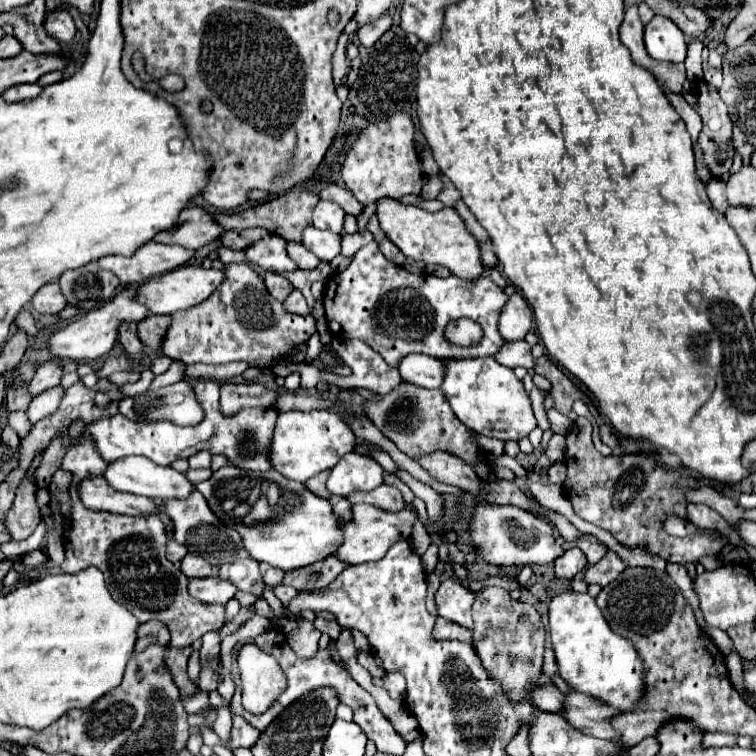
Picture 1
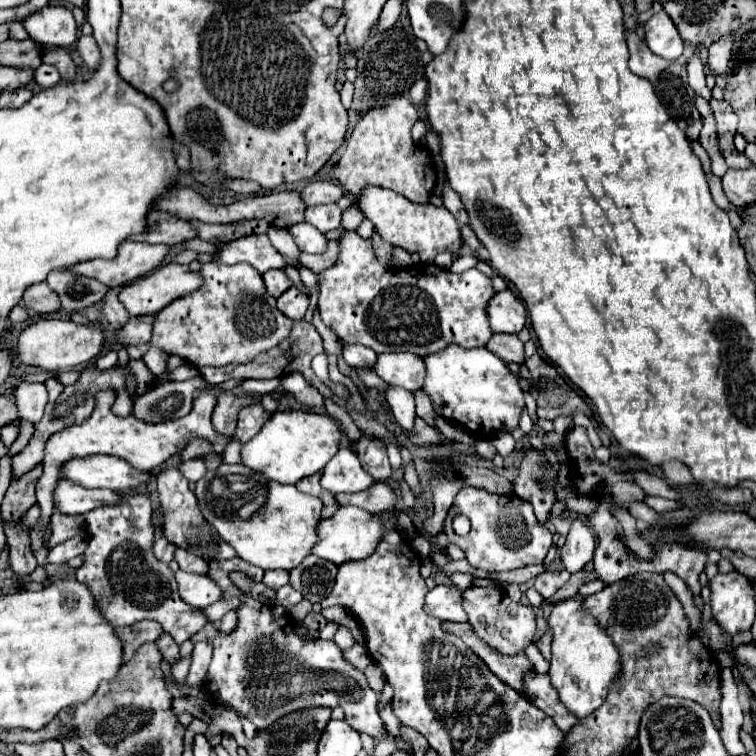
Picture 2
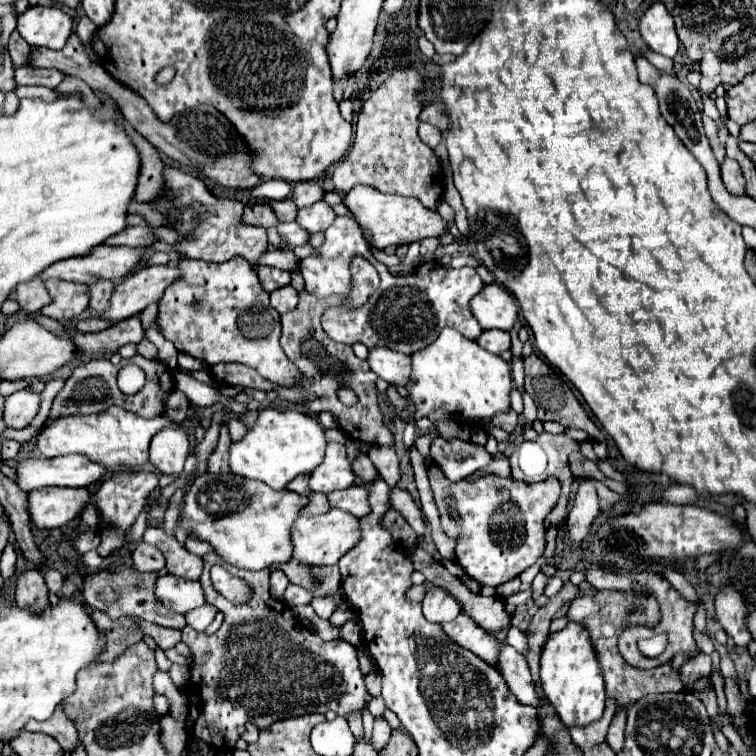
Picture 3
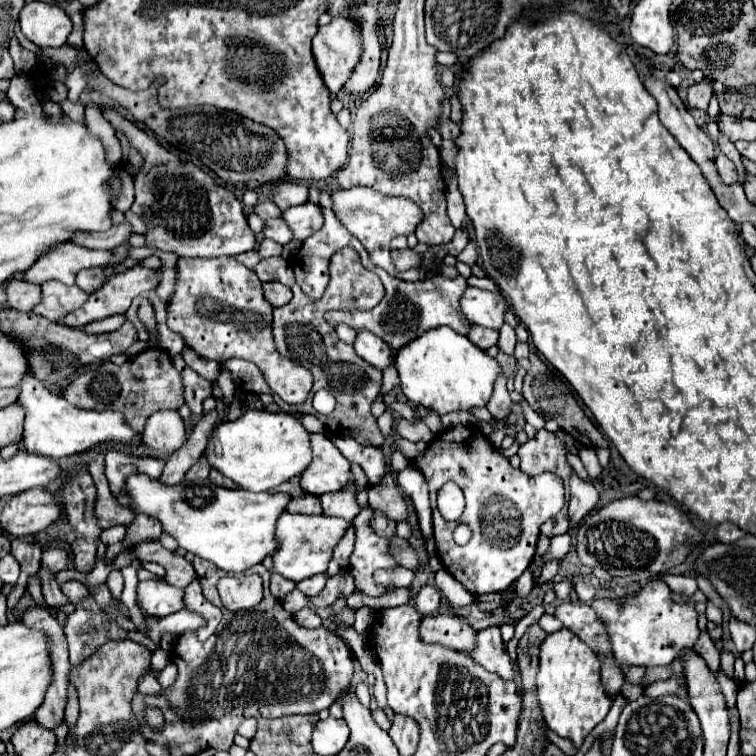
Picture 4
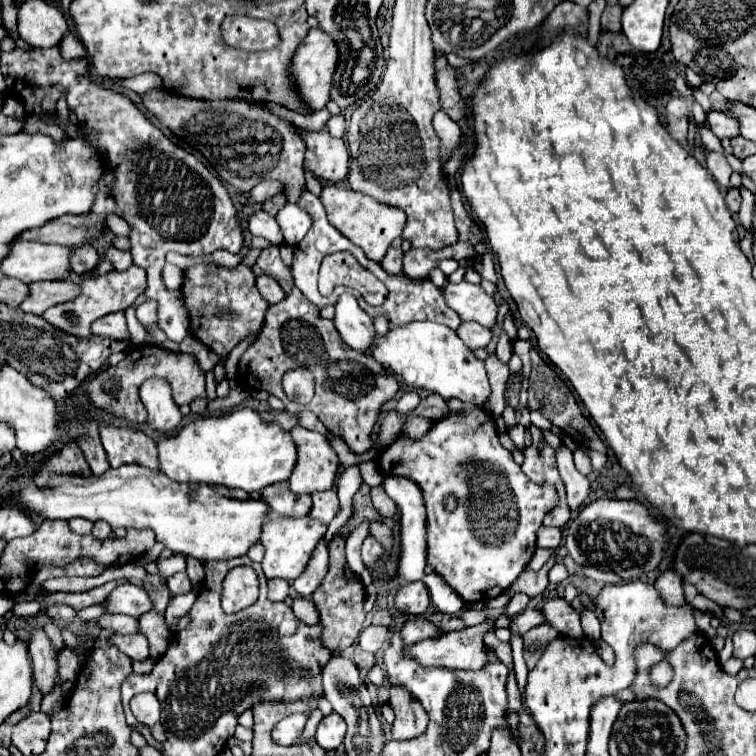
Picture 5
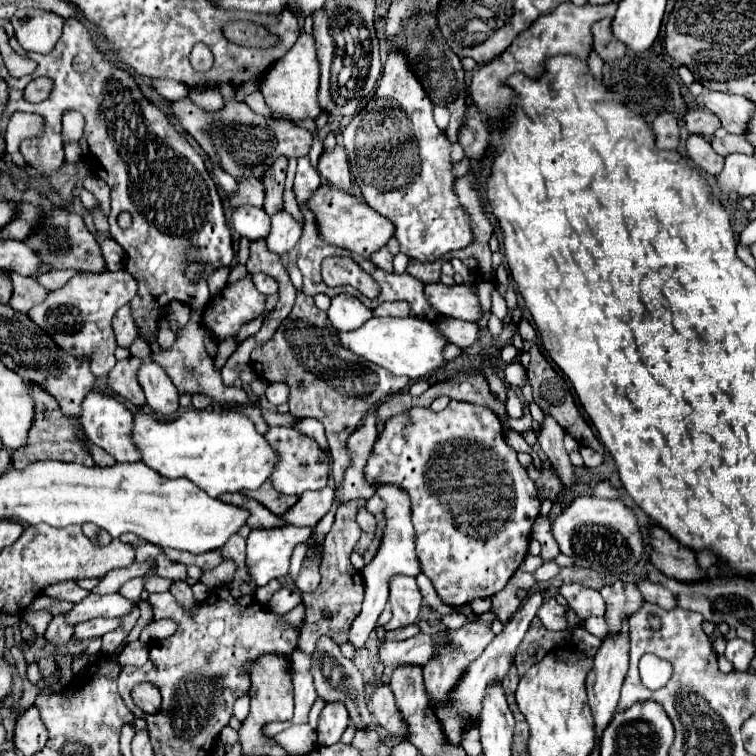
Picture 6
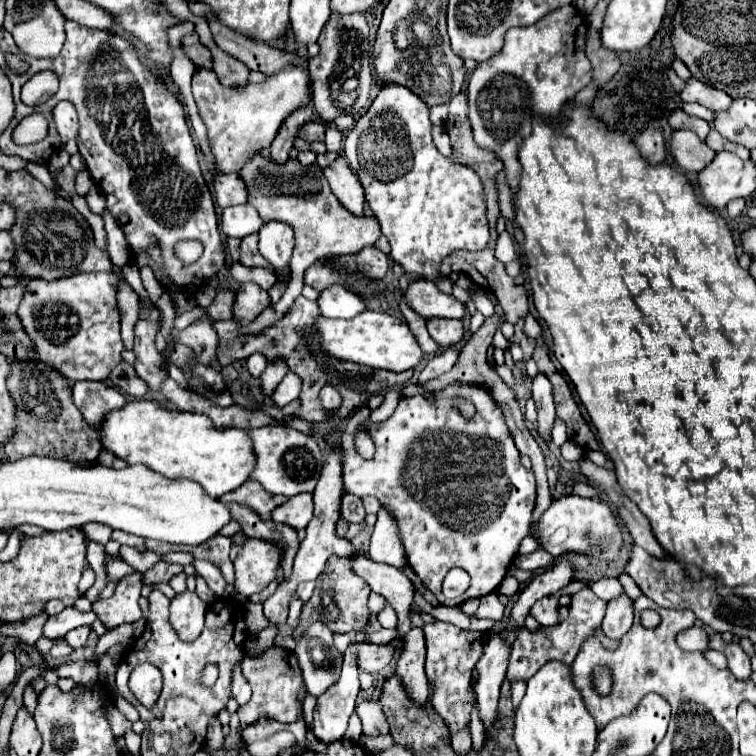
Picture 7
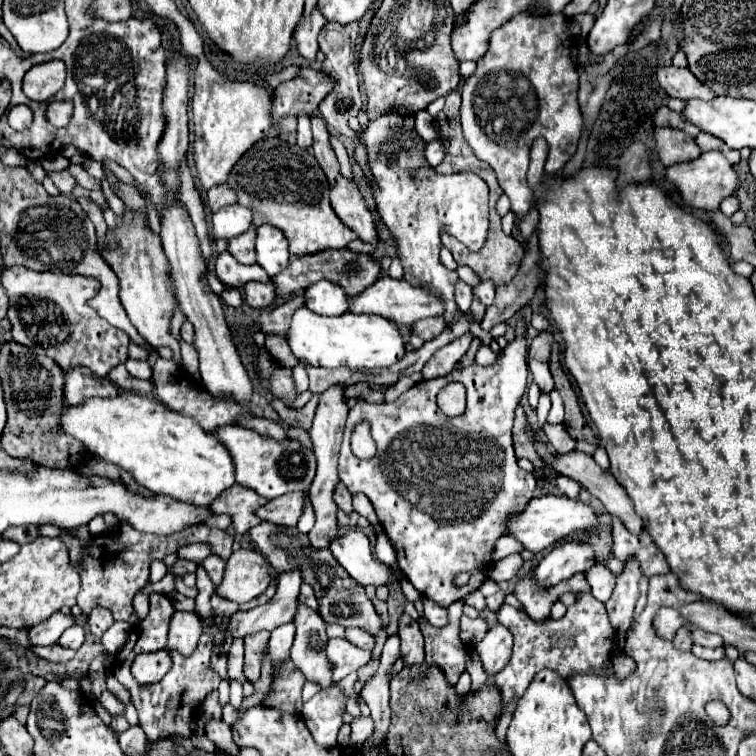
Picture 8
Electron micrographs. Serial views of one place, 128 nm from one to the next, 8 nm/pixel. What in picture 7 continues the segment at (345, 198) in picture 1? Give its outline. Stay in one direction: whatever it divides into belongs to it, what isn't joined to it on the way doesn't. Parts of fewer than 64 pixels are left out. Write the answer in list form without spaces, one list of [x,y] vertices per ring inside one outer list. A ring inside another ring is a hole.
[[[238,172],[216,176],[214,192],[216,192],[216,200],[218,200],[220,208],[228,208],[228,206],[248,202],[246,184],[242,184],[242,178],[238,176]]]

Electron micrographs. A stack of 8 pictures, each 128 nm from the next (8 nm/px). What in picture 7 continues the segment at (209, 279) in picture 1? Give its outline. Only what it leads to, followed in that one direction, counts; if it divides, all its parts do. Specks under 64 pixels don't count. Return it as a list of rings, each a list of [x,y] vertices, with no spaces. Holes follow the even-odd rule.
[[[82,272],[60,280],[42,280],[36,278],[28,284],[28,290],[18,308],[18,316],[24,324],[24,330],[34,340],[36,352],[42,356],[42,362],[54,366],[68,380],[98,380],[106,382],[110,372],[122,362],[120,352],[124,350],[120,340],[120,314],[116,304],[120,278],[114,272]]]

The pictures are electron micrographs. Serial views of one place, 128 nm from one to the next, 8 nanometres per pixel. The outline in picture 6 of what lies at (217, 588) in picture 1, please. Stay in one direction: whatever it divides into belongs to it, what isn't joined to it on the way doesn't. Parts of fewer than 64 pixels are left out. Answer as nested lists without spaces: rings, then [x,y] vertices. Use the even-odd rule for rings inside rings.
[[[90,592],[82,602],[74,604],[74,608],[70,612],[66,612],[66,620],[70,624],[78,624],[78,622],[86,622],[86,620],[96,618],[96,616],[106,616],[106,618],[126,616],[136,606],[138,606],[138,602],[128,600],[118,592],[104,594],[104,596]]]

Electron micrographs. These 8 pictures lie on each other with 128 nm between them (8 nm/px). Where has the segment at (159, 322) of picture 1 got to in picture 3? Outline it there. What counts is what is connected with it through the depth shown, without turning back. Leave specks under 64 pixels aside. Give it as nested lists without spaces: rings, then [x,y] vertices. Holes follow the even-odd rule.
[[[132,316],[122,322],[112,324],[110,328],[106,328],[102,332],[96,332],[96,334],[74,332],[72,336],[74,336],[76,348],[78,348],[78,356],[82,356],[82,354],[108,356],[108,354],[118,352],[118,348],[124,344],[130,344],[130,342],[138,344],[144,338],[144,328],[140,324],[140,318]]]

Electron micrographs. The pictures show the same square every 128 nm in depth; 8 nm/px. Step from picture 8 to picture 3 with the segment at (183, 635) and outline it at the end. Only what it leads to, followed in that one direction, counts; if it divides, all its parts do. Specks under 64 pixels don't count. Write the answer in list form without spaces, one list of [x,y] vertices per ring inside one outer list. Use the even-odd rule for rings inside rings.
[[[146,528],[144,542],[158,546],[166,556],[166,570],[174,576],[198,580],[202,576],[202,558],[190,554],[174,536],[162,528]]]

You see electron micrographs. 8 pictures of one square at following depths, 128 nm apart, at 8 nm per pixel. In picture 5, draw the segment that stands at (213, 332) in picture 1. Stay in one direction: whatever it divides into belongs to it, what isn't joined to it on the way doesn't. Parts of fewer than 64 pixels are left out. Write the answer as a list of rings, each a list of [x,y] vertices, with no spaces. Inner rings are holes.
[[[194,264],[186,268],[182,298],[190,320],[190,332],[218,356],[228,354],[244,338],[258,336],[268,310],[266,300],[256,288],[256,276],[252,268],[244,264],[236,268],[224,268],[218,264]],[[306,368],[290,370],[282,378],[282,390],[292,402],[308,404],[314,396],[314,376]]]

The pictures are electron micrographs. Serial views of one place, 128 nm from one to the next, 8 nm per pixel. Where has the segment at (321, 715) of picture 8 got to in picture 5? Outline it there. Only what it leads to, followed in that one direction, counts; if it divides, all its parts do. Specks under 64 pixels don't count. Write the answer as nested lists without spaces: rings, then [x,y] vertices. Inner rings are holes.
[[[386,476],[384,478],[384,488],[386,494],[396,502],[398,512],[402,516],[402,556],[400,556],[400,566],[398,566],[398,574],[392,580],[392,584],[406,584],[406,582],[414,582],[414,580],[422,580],[424,578],[424,566],[426,566],[426,506],[424,506],[424,496],[422,490],[414,484],[414,480],[410,478],[402,478],[402,476]],[[332,712],[330,716],[324,716],[322,722],[318,724],[316,742],[324,750],[336,750],[342,744],[344,736],[346,736],[346,722],[336,712]]]

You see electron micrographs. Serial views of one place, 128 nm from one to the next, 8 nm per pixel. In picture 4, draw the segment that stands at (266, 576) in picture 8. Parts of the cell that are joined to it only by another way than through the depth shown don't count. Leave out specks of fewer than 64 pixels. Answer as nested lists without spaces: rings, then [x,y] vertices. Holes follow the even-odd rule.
[[[284,512],[276,524],[280,550],[274,554],[274,568],[272,572],[278,572],[294,582],[300,582],[304,578],[310,578],[318,572],[328,570],[328,562],[332,558],[332,552],[338,544],[338,540],[346,534],[350,528],[350,520],[340,520],[336,516],[302,516],[302,514],[290,514]]]

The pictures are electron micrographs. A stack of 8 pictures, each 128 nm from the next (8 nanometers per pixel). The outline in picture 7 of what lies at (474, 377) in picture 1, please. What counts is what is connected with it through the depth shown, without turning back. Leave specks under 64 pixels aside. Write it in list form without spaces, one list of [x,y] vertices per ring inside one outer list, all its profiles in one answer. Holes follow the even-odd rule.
[[[366,310],[352,320],[330,320],[320,316],[314,328],[316,334],[322,338],[322,350],[338,360],[350,360],[362,366],[384,368],[390,372],[404,372],[416,368],[426,356],[408,322],[400,314]]]

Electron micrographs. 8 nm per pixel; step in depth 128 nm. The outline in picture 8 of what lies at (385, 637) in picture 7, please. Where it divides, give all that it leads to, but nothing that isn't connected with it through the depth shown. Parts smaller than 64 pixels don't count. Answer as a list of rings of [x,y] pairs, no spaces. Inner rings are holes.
[[[348,628],[346,640],[358,648],[374,648],[374,644],[376,644],[376,636],[370,636],[368,632],[362,632],[360,628]]]

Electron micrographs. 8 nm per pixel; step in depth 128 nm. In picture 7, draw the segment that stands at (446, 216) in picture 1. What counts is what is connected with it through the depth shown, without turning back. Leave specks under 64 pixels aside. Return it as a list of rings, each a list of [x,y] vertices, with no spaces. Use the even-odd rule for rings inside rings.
[[[258,154],[242,166],[240,176],[248,186],[248,194],[250,194],[248,204],[260,212],[262,220],[286,222],[294,228],[294,234],[296,234],[296,248],[290,260],[290,268],[292,268],[290,284],[286,286],[286,292],[276,306],[268,306],[254,322],[242,328],[242,334],[254,334],[254,332],[262,332],[264,328],[274,324],[290,310],[290,304],[302,292],[302,286],[304,286],[302,276],[306,268],[314,264],[314,260],[328,254],[342,256],[342,254],[360,252],[362,248],[372,246],[382,236],[382,230],[378,220],[374,220],[374,216],[370,214],[354,216],[352,212],[346,212],[346,208],[342,208],[342,204],[330,192],[330,186],[326,184],[324,174],[318,166],[304,168],[298,160],[288,160],[286,164],[280,166],[280,164],[274,164],[268,156]]]

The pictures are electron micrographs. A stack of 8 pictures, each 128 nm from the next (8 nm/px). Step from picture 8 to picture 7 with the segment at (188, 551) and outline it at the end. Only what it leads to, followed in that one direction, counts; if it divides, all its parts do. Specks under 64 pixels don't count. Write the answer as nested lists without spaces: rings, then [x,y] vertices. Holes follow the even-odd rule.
[[[172,552],[172,554],[164,554],[162,560],[168,562],[168,564],[182,564],[182,566],[186,566],[186,564],[194,562],[194,556],[186,554],[186,552]]]

